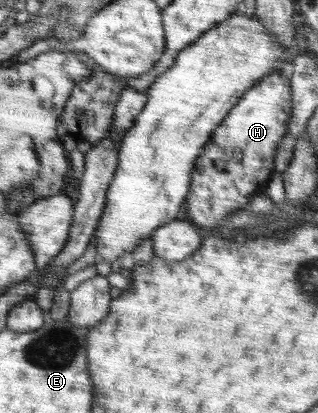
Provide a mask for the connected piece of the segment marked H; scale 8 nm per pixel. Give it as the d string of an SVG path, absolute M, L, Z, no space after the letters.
M275 71L261 77L251 89L243 93L241 100L213 131L206 142L205 149L197 157L198 160L191 175L189 193L181 209L183 218L191 220L193 224L199 226L199 229L215 229L229 214L247 207L252 196L266 188L273 174L277 145L287 135L287 125L293 112L293 101L289 77Z

